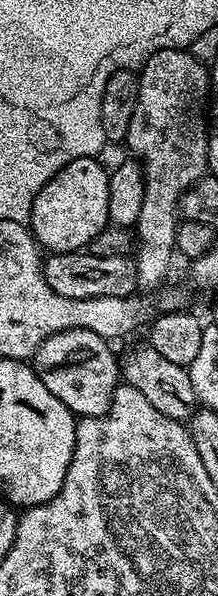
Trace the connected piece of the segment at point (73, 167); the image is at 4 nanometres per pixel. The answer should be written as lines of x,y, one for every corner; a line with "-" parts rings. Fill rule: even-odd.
97,157
77,158
60,168
43,188
40,189
28,221
34,241
43,251
56,254
73,254
89,247
90,241
102,230
107,229
108,180
107,167
98,163

